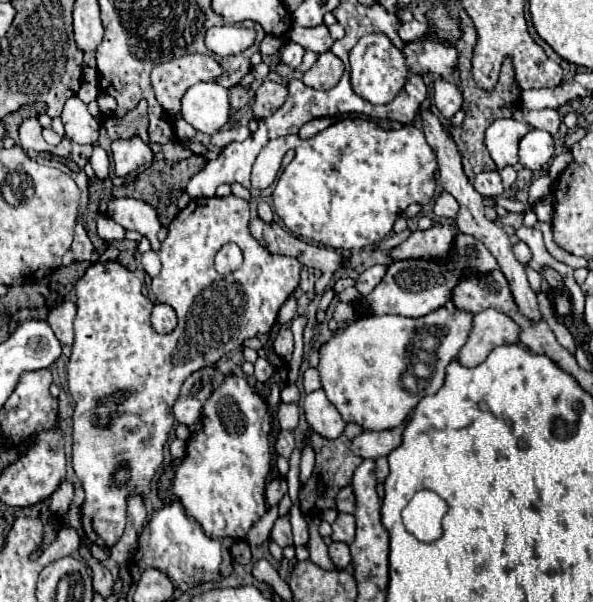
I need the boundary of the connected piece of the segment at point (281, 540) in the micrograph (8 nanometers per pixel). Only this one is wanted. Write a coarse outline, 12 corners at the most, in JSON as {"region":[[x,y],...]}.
{"region":[[288,515],[278,519],[270,537],[280,545],[292,543]]}

